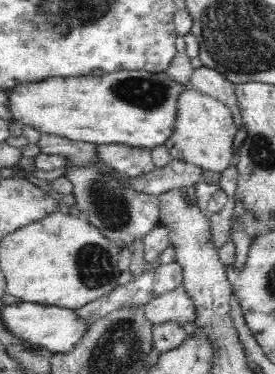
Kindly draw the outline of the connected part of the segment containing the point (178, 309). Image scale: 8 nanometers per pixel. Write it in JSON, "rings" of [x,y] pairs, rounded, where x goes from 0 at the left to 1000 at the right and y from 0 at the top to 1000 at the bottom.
{"rings":[[[662,762],[571,789],[524,813],[531,850],[556,866],[633,858],[658,872],[713,858],[713,826],[702,797]]]}

